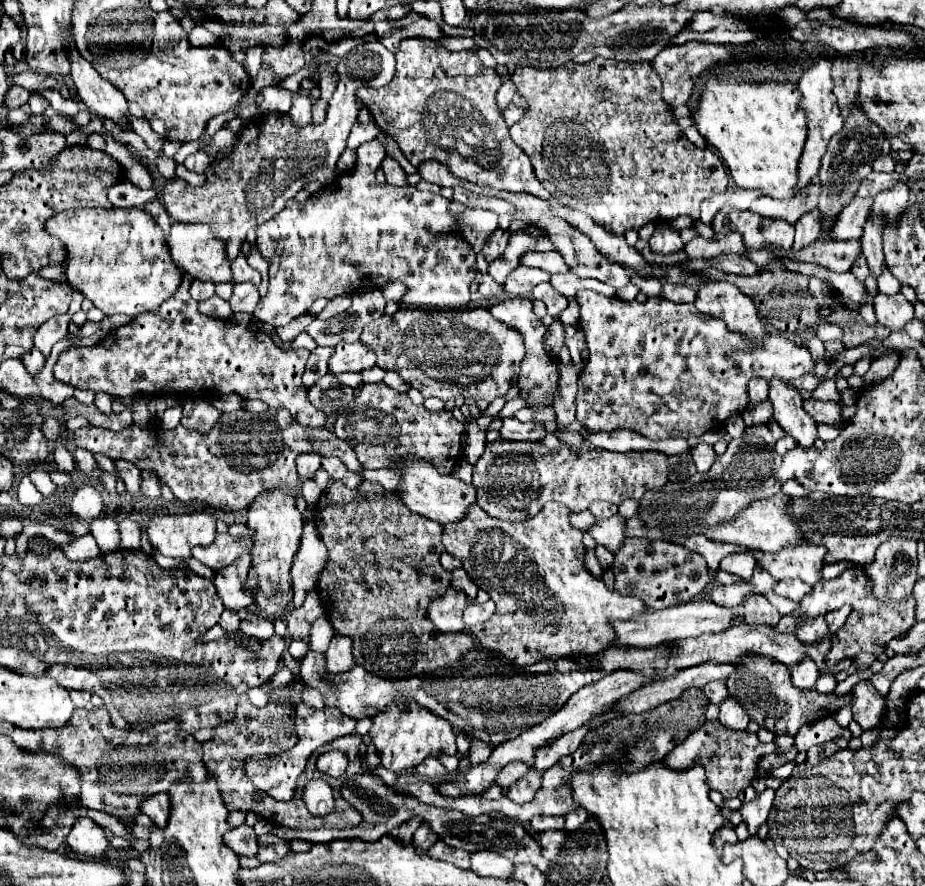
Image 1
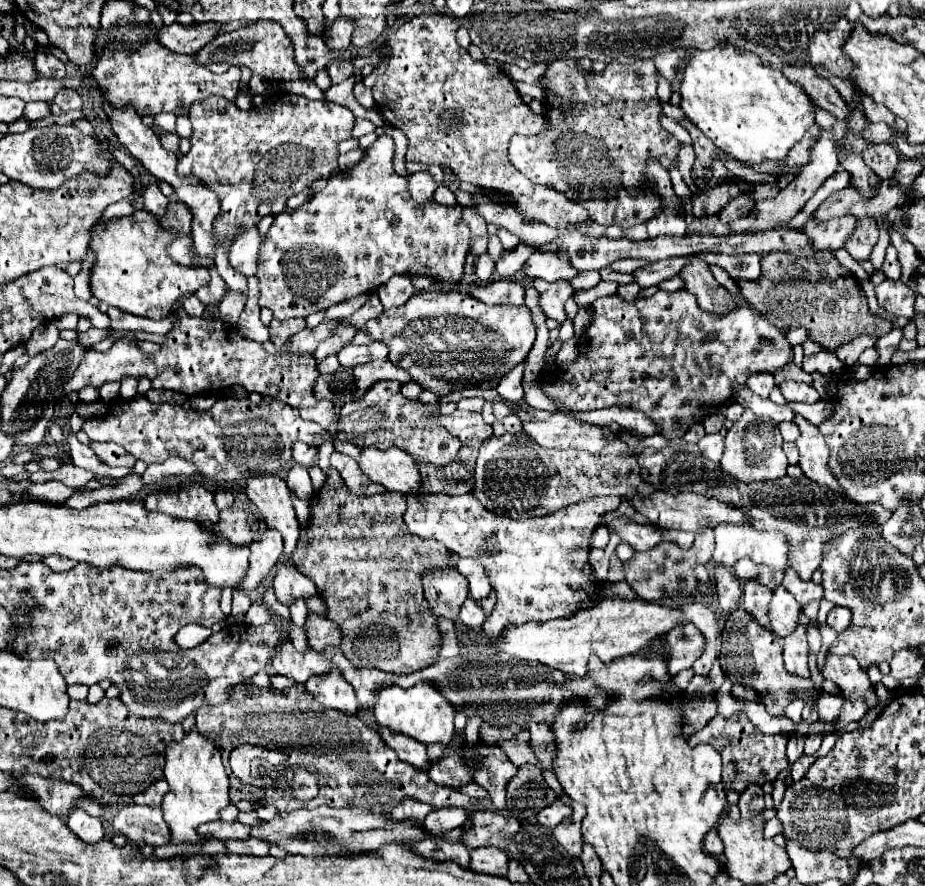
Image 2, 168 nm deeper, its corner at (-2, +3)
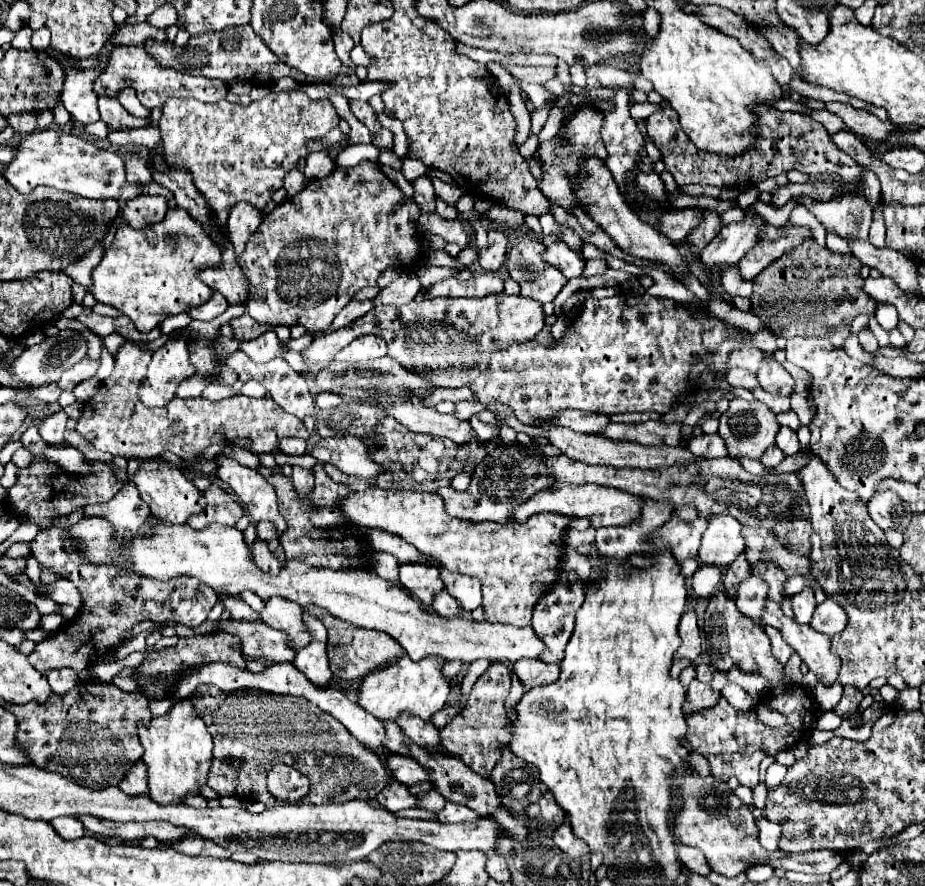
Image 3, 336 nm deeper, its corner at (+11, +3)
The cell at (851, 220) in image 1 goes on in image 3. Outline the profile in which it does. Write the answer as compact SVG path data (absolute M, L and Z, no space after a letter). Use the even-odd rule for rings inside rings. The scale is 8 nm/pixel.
M768 225L766 231L762 231L760 243L740 259L740 263L738 263L740 275L744 279L754 279L764 267L768 267L772 261L782 257L782 253L798 247L806 239L812 239L812 231L808 227L802 227L802 225L784 225L784 227Z

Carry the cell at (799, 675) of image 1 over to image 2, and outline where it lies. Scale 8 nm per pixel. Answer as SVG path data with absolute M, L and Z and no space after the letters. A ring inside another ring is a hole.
M805 625L795 627L791 637L783 639L783 659L785 659L785 669L789 673L809 677L809 667L807 667L807 635L805 635Z

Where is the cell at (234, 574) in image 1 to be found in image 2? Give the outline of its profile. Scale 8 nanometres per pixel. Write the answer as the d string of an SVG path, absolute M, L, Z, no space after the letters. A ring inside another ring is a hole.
M265 529L257 541L251 543L251 563L247 569L247 579L243 579L241 589L253 593L261 581L271 573L283 553L283 537L275 529Z

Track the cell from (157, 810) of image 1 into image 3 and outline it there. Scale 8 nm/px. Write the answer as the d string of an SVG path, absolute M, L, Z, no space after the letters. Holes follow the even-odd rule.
M138 761L126 775L126 779L120 783L120 789L126 791L126 795L146 795L146 765Z

